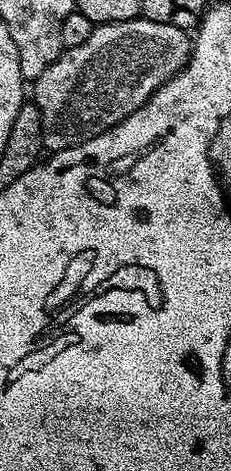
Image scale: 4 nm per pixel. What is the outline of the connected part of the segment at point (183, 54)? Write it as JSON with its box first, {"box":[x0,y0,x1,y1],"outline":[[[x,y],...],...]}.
{"box":[33,16,192,152],"outline":[[[142,16],[124,22],[105,22],[96,25],[95,31],[85,40],[85,44],[64,49],[49,68],[34,83],[33,101],[43,117],[43,145],[54,152],[73,148],[100,130],[108,130],[137,112],[159,88],[164,86],[178,70],[183,69],[191,57],[192,39],[188,31],[173,24],[161,24]]]}

